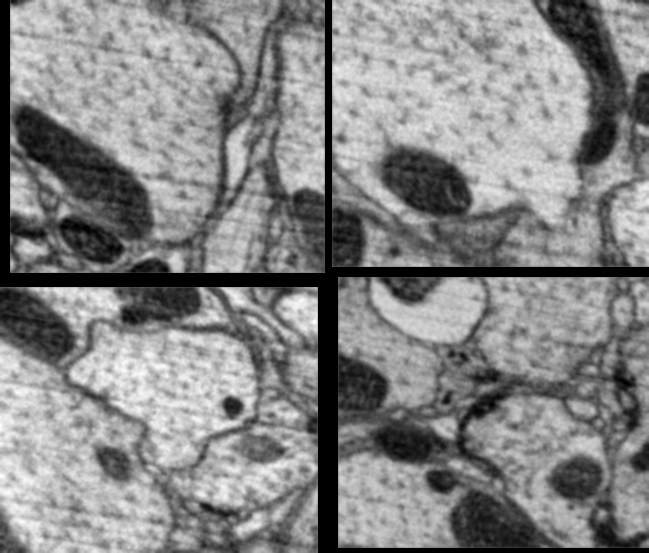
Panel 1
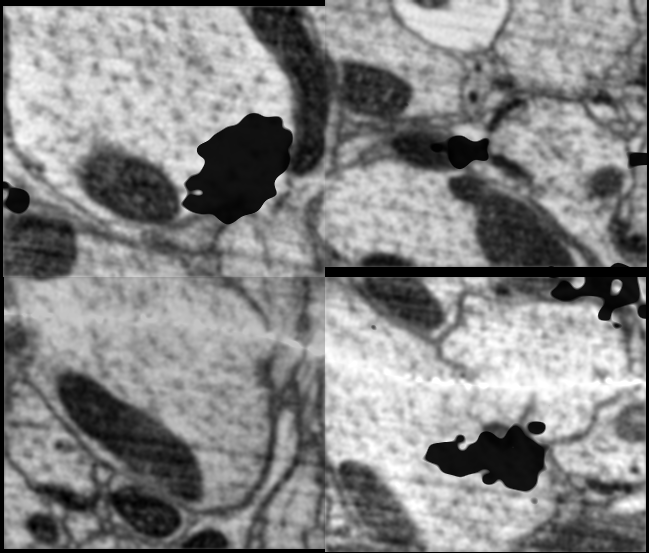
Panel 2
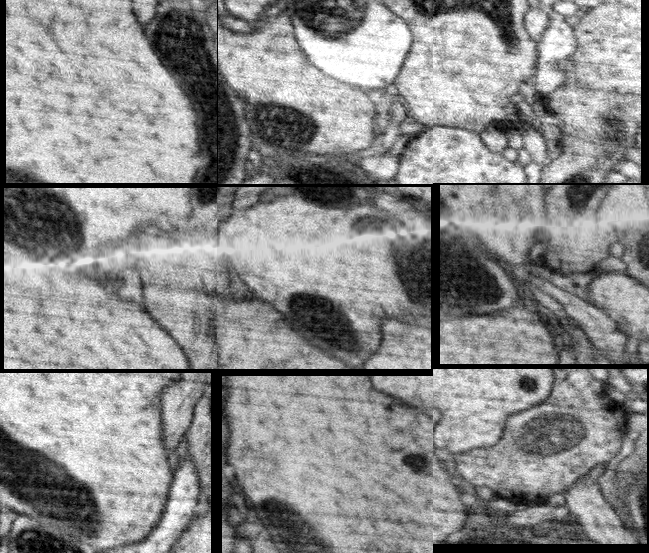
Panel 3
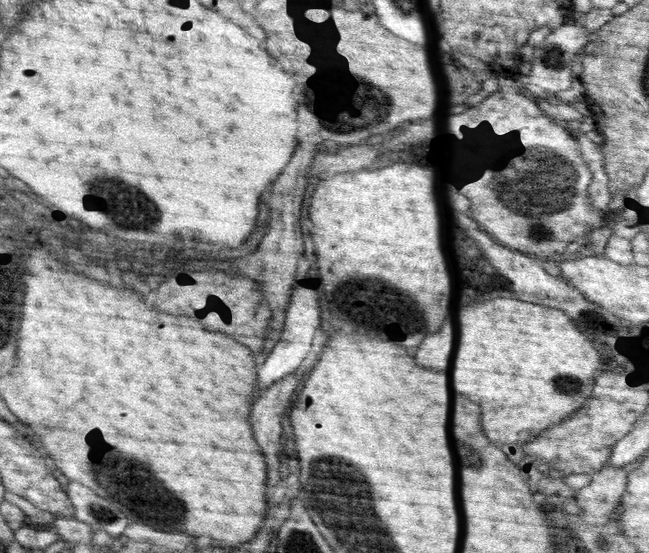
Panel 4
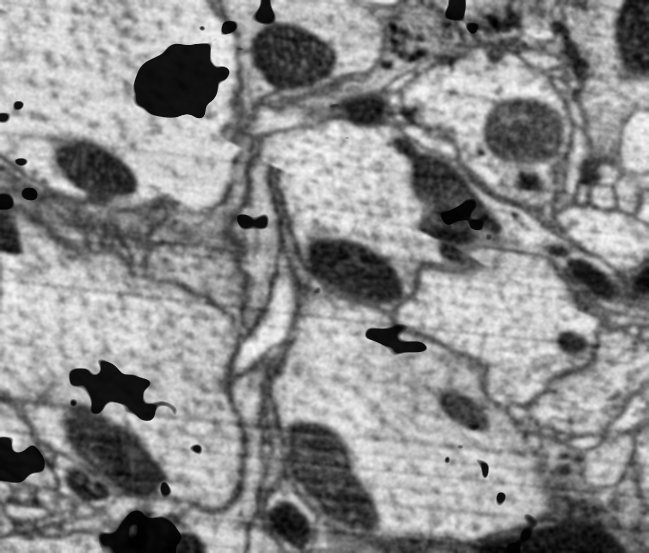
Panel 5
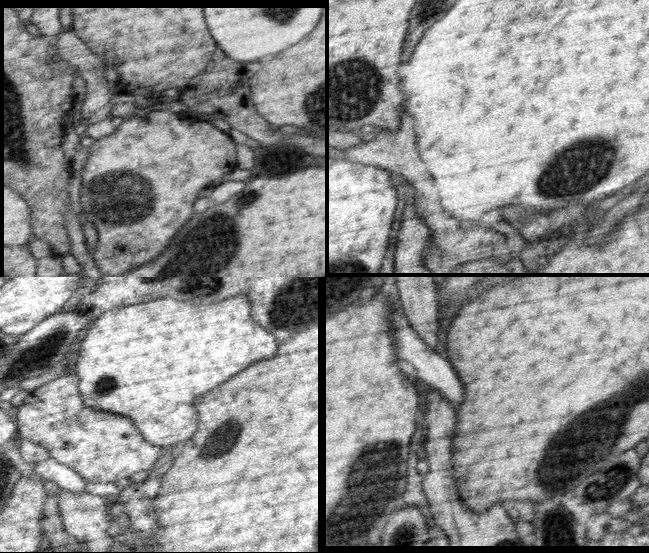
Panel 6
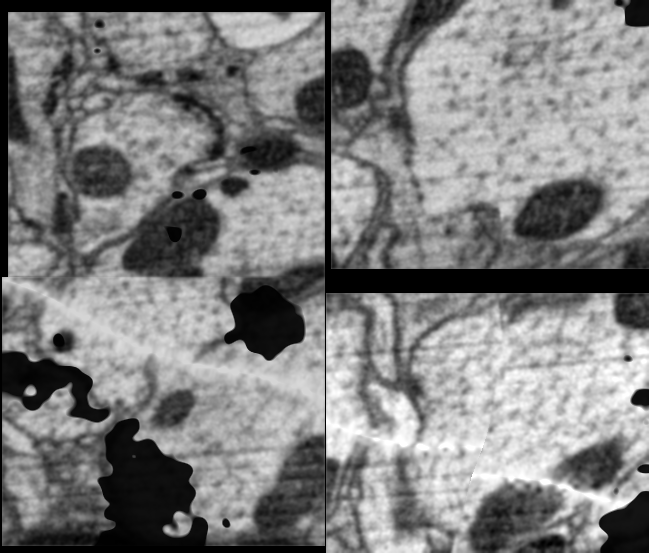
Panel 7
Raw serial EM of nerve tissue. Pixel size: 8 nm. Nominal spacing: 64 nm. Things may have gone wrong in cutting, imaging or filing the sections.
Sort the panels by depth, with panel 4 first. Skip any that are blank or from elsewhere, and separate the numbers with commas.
4, 5, 6, 7, 1, 2, 3

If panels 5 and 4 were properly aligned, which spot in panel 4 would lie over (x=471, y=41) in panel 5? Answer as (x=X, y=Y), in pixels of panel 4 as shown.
(x=483, y=91)

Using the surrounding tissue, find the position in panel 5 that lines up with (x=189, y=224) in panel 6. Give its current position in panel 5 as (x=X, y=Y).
(x=457, y=163)

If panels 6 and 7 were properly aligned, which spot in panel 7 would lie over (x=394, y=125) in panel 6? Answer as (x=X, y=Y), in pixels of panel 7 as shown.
(x=379, y=123)

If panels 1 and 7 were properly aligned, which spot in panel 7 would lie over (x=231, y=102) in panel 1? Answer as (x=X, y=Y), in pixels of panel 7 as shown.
(x=420, y=380)

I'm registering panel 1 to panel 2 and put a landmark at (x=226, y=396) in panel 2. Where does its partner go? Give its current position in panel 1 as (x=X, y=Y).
(x=173, y=124)

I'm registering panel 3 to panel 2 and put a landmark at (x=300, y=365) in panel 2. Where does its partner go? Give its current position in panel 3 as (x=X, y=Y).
(x=200, y=406)

